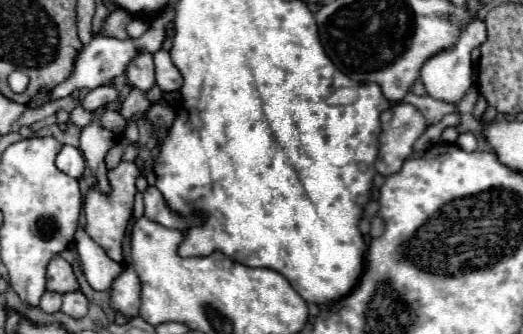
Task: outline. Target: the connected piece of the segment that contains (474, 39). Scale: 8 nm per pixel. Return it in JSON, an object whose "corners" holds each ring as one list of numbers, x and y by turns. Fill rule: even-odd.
{"corners":[[474,18,462,32,458,44,452,48,452,50,446,50,446,52,440,52,436,54,434,58,430,58,424,66,422,66,422,82,428,90,428,94,440,102,448,102,448,104,454,104,458,106,462,102,462,98,468,94,470,86,472,86,472,58,470,58,470,52,474,48,478,48,482,42,486,40,486,26,482,24,482,20]]}

